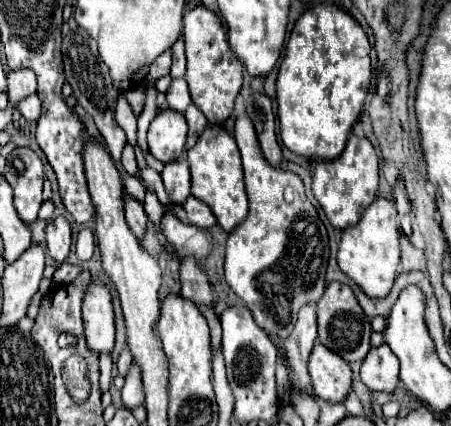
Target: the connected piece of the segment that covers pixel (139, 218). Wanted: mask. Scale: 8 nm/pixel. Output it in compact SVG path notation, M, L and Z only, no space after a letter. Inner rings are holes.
M124 194L124 200L126 200L126 206L124 206L126 208L126 222L128 222L130 230L132 230L132 234L138 240L142 240L144 234L146 234L146 228L148 228L148 216L146 216L140 202L136 202L128 194Z

